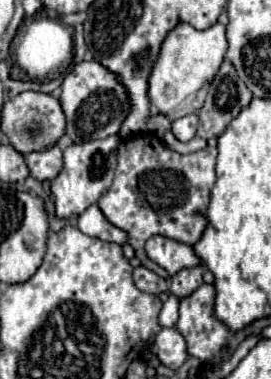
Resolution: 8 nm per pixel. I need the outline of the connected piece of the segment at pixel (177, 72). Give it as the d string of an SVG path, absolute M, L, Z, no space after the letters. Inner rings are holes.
M179 23L163 41L161 55L149 77L149 99L159 109L159 113L177 119L203 107L203 93L207 91L211 79L217 75L225 51L227 51L227 39L225 39L225 27L221 23L205 31L197 31L187 23ZM189 99L195 101L191 101L189 109L183 109L185 105L189 105Z

